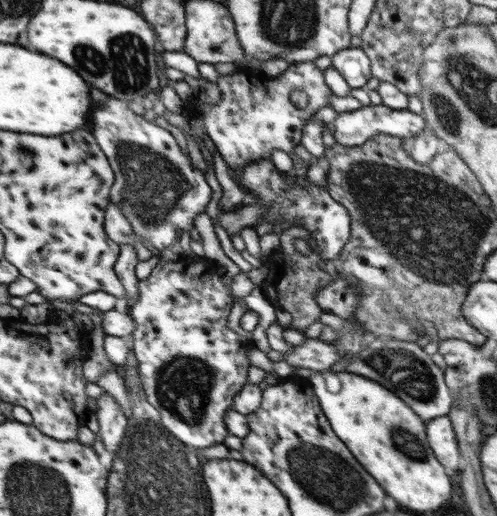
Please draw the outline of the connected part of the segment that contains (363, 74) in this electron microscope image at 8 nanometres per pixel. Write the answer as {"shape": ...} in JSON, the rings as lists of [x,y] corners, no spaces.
{"shape":[[[356,46],[339,50],[331,56],[332,64],[351,88],[365,88],[373,74],[370,74],[371,62],[368,55]]]}

